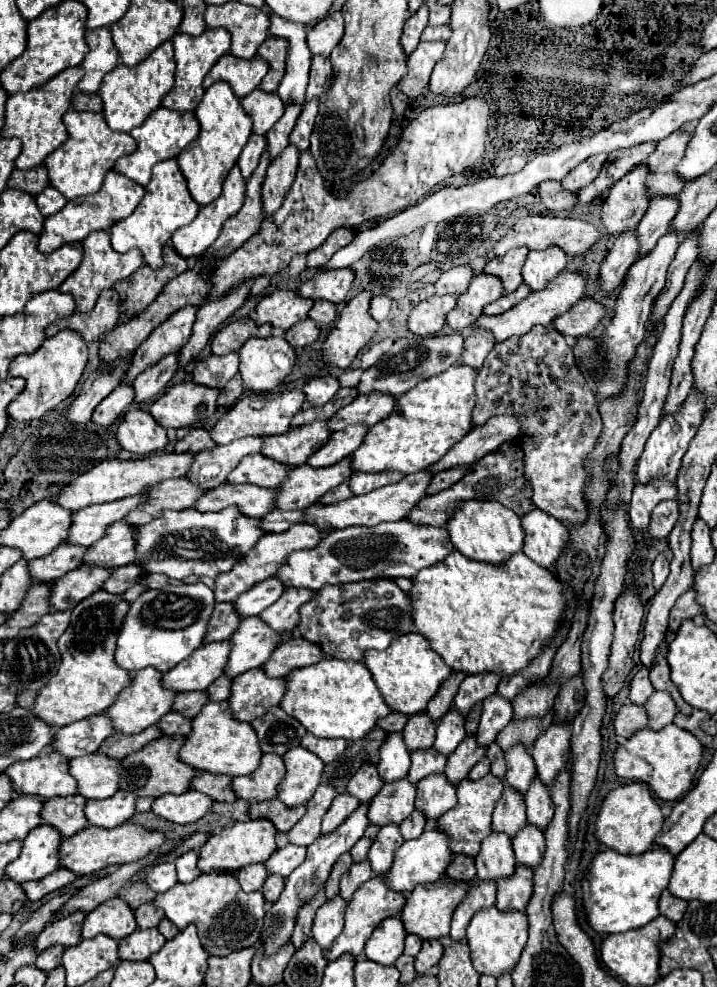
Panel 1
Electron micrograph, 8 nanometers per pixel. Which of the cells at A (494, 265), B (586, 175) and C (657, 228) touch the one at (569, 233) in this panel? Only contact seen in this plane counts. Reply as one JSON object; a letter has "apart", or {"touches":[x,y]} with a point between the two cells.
{"A":{"touches":[509,250]},"B":"apart","C":"apart"}

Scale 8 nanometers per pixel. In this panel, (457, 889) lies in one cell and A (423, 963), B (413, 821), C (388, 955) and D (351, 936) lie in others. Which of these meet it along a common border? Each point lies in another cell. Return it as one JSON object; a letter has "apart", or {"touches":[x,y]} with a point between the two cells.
{"A":{"touches":[432,938]},"B":"apart","C":{"touches":[403,925]},"D":{"touches":[404,904]}}

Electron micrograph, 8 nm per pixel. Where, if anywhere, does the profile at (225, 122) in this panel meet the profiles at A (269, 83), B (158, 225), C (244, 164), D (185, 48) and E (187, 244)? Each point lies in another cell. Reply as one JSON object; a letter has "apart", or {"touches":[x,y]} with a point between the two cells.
{"A":"apart","B":{"touches":[186,183]},"C":{"touches":[242,148]},"D":{"touches":[199,102]},"E":{"touches":[221,188]}}

